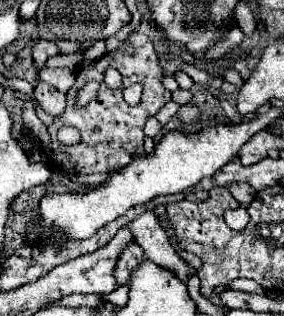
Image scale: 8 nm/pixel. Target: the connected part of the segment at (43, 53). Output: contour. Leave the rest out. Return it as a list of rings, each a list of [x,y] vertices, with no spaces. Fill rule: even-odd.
[[[37,39],[35,41],[35,47],[33,47],[33,59],[35,59],[35,65],[41,69],[45,67],[45,61],[51,57],[51,55],[61,55],[59,47],[47,39]]]

